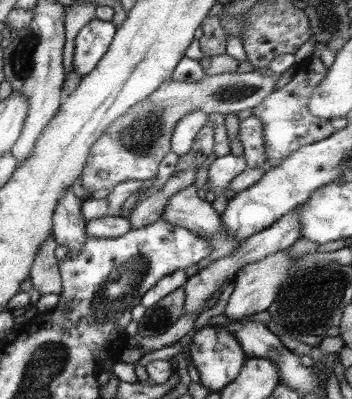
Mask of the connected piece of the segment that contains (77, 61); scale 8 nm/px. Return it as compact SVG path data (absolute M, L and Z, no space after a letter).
M92 19L81 28L75 37L73 69L86 76L108 53L115 39L117 27L111 21Z

